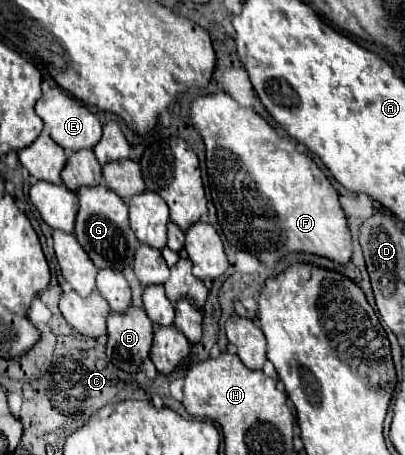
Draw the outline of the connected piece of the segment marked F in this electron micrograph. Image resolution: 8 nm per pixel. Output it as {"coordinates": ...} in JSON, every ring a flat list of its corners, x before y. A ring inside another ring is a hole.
{"coordinates":[[223,91,193,97,189,117,205,143,211,199,217,209,221,231,233,247,253,253,267,267,273,267,285,253,291,251,323,255,337,263,347,263,351,259,351,233,347,227,347,217,337,199,339,195,315,161,297,149,295,141,279,137,279,133,259,113,255,113,251,107,239,105]]}

